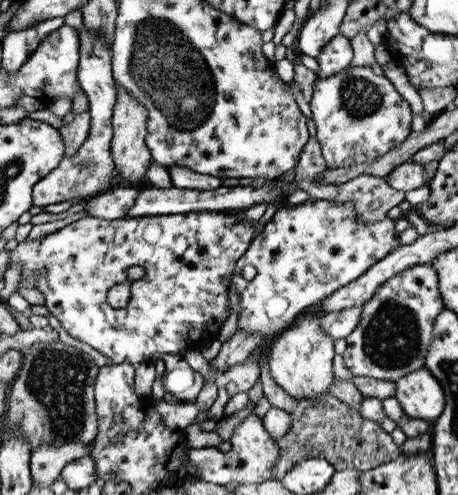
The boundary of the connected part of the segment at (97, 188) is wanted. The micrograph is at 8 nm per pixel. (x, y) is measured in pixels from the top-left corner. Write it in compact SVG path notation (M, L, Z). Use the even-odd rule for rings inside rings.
M83 26L81 31L80 67L77 71L81 89L88 96L90 129L86 143L76 151L74 157L65 157L52 173L42 178L33 187L33 205L45 207L62 201L80 202L102 194L112 187L114 181L114 161L112 153L113 117L119 102L119 93L112 64L112 44L97 31Z

